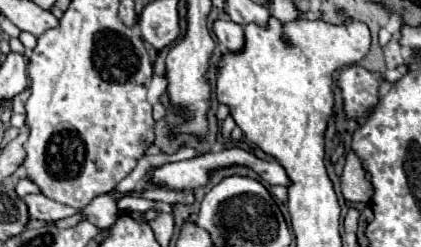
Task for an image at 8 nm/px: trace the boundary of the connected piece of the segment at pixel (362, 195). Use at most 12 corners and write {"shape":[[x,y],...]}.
{"shape":[[353,151],[340,176],[346,201],[370,203],[373,187]]}

